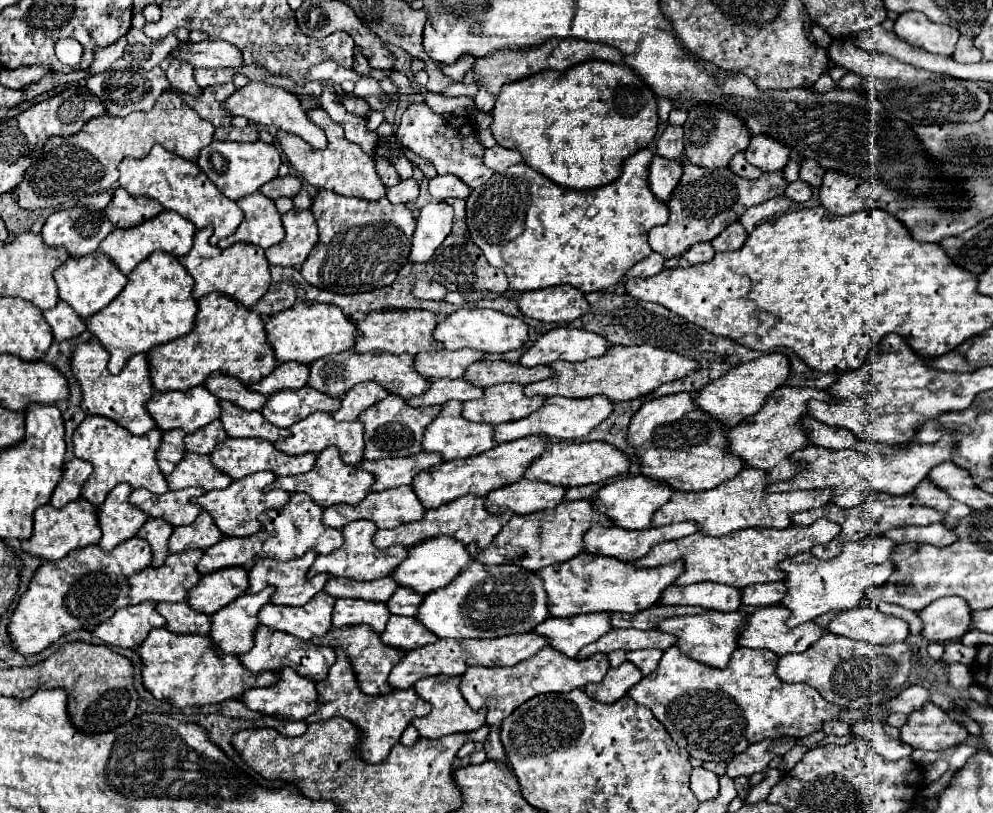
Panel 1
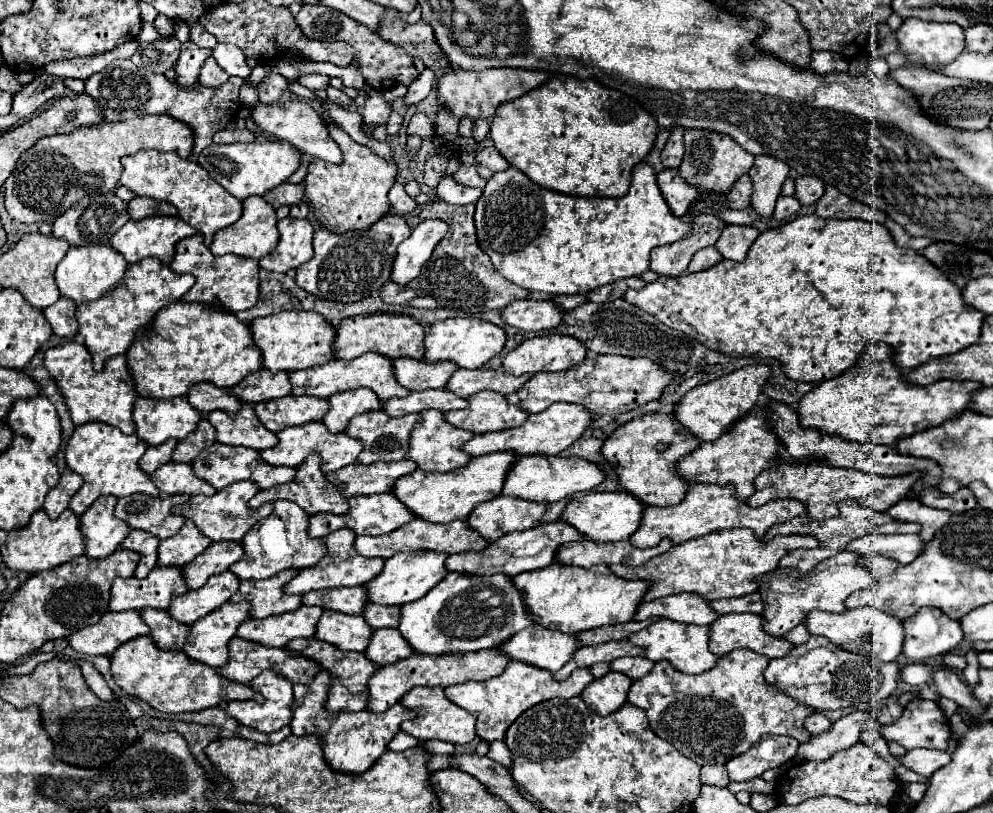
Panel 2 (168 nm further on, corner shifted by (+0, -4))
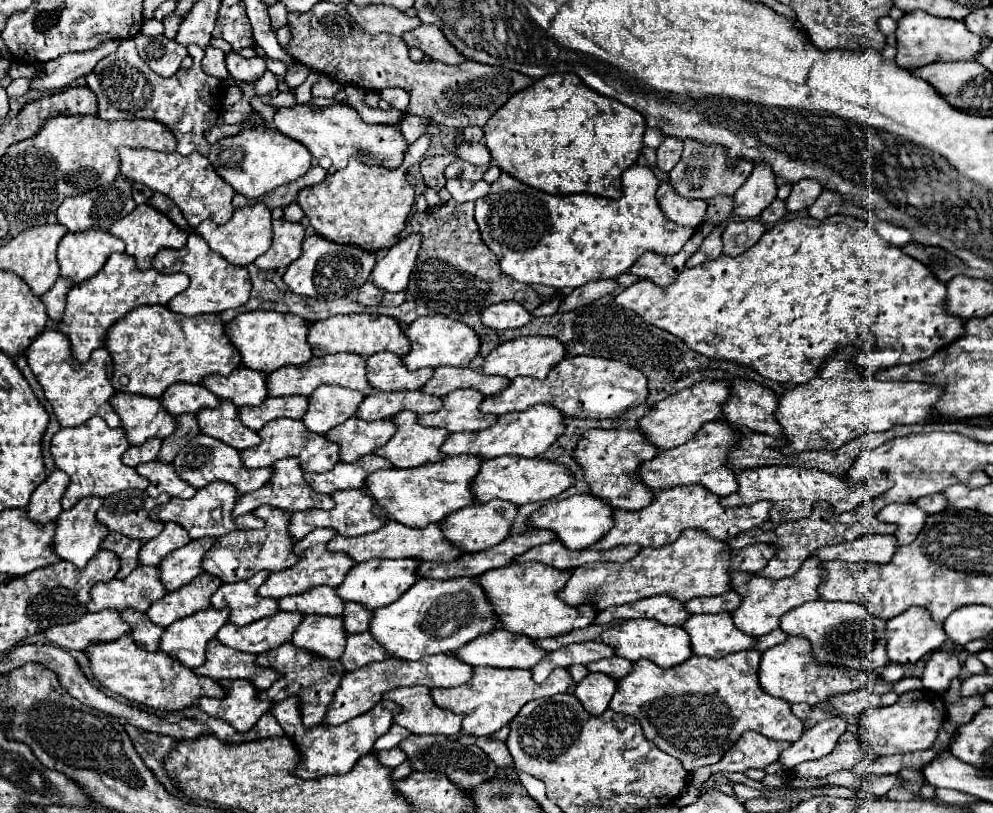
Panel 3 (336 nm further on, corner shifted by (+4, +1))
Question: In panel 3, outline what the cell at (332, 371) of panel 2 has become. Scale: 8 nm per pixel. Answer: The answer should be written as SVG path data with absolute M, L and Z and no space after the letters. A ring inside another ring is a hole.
M337 353L337 355L323 355L323 357L313 357L301 367L281 367L273 373L267 375L267 395L269 397L283 397L283 395L303 395L309 397L319 385L331 383L331 385L341 385L349 389L357 389L363 395L375 393L369 383L365 383L365 359L359 355L349 355L349 353Z

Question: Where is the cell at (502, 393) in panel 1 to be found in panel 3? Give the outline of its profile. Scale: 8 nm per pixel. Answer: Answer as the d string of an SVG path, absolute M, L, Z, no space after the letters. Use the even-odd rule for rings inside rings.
M457 389L443 397L443 407L437 413L419 415L417 421L423 427L443 427L449 433L455 431L481 431L489 429L497 417L479 411L483 395L473 389Z

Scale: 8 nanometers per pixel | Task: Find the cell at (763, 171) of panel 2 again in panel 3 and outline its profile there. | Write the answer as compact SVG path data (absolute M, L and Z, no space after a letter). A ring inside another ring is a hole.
M755 167L753 175L733 195L733 215L741 219L753 219L763 213L775 201L777 185L769 167Z

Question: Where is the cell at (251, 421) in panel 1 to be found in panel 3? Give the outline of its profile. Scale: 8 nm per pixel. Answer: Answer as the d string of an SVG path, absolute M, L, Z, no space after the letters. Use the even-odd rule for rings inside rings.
M221 401L215 409L201 409L197 413L197 423L201 427L201 433L223 441L237 451L249 449L261 439L257 433L241 425L241 421L237 419L237 407L229 401Z

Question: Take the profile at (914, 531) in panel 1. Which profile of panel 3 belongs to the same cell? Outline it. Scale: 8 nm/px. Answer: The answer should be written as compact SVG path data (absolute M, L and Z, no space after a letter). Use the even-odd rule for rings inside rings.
M867 535L861 539L855 539L853 543L841 543L841 545L827 545L813 553L813 557L821 561L849 561L849 563L875 563L883 565L889 563L893 557L893 551L897 551L897 543L893 535Z

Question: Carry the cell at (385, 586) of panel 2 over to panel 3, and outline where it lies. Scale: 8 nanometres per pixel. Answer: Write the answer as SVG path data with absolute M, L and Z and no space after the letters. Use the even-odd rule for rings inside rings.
M371 559L365 563L357 563L337 587L337 595L345 601L361 603L365 609L373 611L377 607L385 607L397 601L413 583L417 581L417 567L421 561L417 559Z

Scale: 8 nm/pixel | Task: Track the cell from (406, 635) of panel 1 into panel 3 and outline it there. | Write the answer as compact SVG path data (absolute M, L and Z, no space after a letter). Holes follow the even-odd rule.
M369 631L347 637L345 653L341 655L341 663L345 671L355 671L359 667L365 667L369 663L383 661L383 659L387 659L387 655L385 651L381 651L381 647L377 647L377 643L373 643L373 637L369 635Z

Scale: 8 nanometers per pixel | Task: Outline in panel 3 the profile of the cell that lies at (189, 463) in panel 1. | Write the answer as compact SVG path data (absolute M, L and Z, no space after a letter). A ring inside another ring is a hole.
M161 461L141 463L137 467L137 473L149 479L149 487L145 491L151 497L159 497L161 493L167 493L169 497L189 499L197 491L195 487L189 487L187 483L181 483L181 479L177 479L177 473L173 471L171 463L161 463Z

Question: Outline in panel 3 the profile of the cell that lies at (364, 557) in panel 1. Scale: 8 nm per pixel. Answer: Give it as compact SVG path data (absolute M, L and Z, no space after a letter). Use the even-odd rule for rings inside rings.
M317 529L317 531L311 531L307 537L303 537L301 541L297 541L293 545L293 551L295 551L295 555L299 555L299 561L293 567L285 569L285 571L271 573L269 579L259 587L257 595L271 597L271 599L281 599L281 597L287 597L287 595L305 593L305 591L313 589L313 587L319 587L319 585L337 587L345 579L345 573L355 565L355 561L351 561L345 553L335 553L335 551L329 551L327 549L327 543L335 535L337 535L335 531Z

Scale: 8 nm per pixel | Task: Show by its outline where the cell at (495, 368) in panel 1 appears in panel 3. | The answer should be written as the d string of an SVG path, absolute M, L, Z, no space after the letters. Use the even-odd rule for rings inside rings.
M437 367L431 375L431 379L421 387L423 393L445 397L447 393L455 389L477 389L485 397L497 395L507 387L509 379L497 377L497 375L483 375L479 371L473 371L469 367Z

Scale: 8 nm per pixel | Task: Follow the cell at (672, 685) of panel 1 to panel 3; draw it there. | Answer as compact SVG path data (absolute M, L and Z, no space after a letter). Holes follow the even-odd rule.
M755 649L729 653L721 659L689 657L685 663L679 663L673 669L661 669L641 659L633 663L633 669L617 681L617 691L609 703L609 709L621 715L635 717L641 723L645 737L653 741L661 751L679 759L687 771L717 763L721 755L725 755L725 751L729 751L729 747L733 747L733 743L745 731L757 731L777 741L797 741L803 735L803 723L791 713L789 703L771 697L761 689L757 679L759 659L761 653Z

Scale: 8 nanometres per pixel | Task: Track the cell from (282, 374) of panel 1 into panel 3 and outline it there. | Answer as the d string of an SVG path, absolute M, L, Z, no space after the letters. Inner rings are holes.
M237 367L231 375L207 375L201 383L219 399L229 399L237 407L259 405L267 399L267 375L247 367Z

